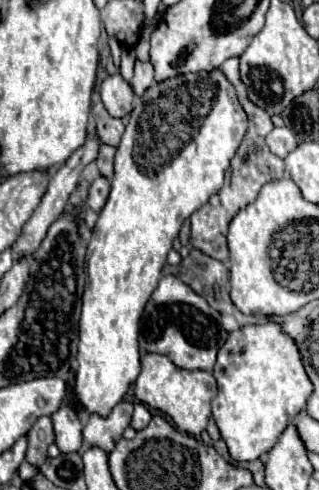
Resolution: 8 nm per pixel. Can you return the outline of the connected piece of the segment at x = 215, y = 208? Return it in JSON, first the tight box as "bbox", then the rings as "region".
{"bbox":[190,57,284,265],"region":[[[232,57],[232,59],[224,61],[220,69],[222,69],[224,75],[234,83],[234,87],[236,87],[236,91],[238,91],[238,99],[240,99],[244,111],[248,113],[248,121],[250,121],[248,135],[244,137],[244,141],[240,143],[240,149],[238,149],[236,157],[232,159],[232,165],[230,165],[230,171],[228,171],[228,183],[226,183],[226,187],[224,187],[220,193],[212,195],[212,199],[210,199],[204,207],[200,207],[200,209],[190,217],[190,221],[192,221],[192,237],[190,237],[192,245],[194,245],[196,249],[204,251],[206,255],[210,255],[210,257],[214,257],[214,259],[226,263],[226,265],[228,265],[226,233],[228,233],[228,225],[230,225],[232,217],[234,217],[244,205],[248,205],[248,203],[252,203],[252,201],[256,199],[256,195],[258,195],[258,191],[260,191],[260,187],[262,187],[264,183],[268,183],[268,181],[272,181],[272,179],[280,179],[280,177],[284,175],[284,161],[282,161],[280,157],[276,157],[274,153],[270,153],[268,145],[264,143],[264,137],[274,129],[274,125],[272,125],[272,121],[270,121],[270,115],[248,99],[246,87],[244,87],[244,83],[242,83],[242,79],[240,79],[238,61],[240,61],[238,57]]]}

